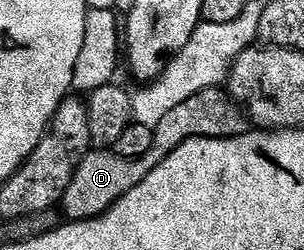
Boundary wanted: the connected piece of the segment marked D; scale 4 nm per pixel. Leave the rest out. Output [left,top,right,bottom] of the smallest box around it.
[60,88,247,222]

